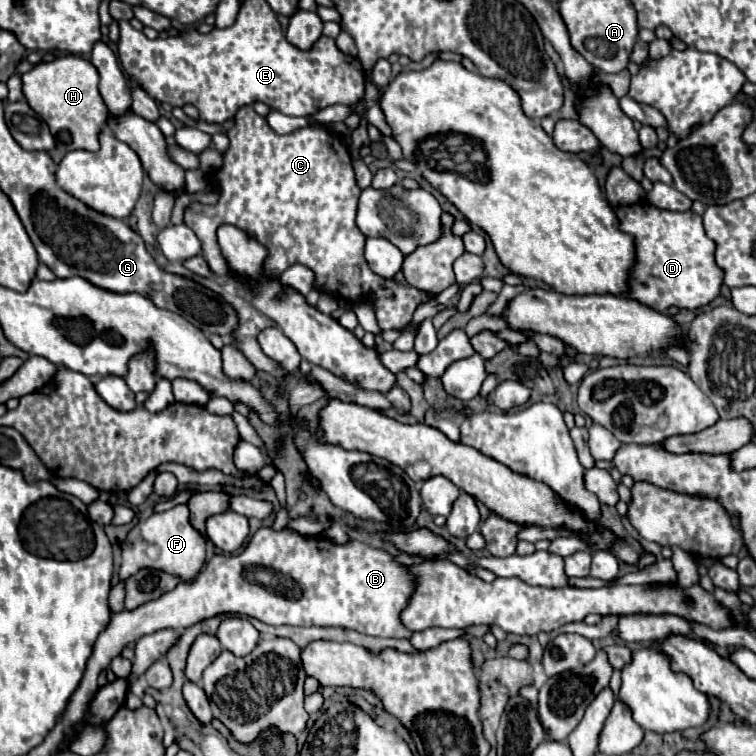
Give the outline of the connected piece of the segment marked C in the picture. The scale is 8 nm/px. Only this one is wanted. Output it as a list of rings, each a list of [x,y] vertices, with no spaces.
[[[243,106],[235,116],[233,128],[227,130],[227,138],[229,138],[229,148],[223,154],[223,166],[213,174],[215,184],[219,188],[219,200],[215,204],[191,202],[185,208],[185,218],[183,218],[183,222],[199,236],[203,258],[207,260],[209,270],[215,276],[229,278],[247,296],[251,296],[253,292],[253,280],[247,276],[237,276],[229,268],[217,244],[217,228],[223,224],[231,224],[267,248],[267,258],[263,262],[263,276],[265,276],[263,280],[277,278],[291,264],[303,264],[315,272],[315,284],[313,284],[315,290],[333,294],[333,298],[347,298],[349,302],[369,298],[381,330],[405,328],[413,320],[415,310],[433,298],[429,292],[419,292],[419,288],[411,288],[411,284],[399,284],[393,278],[383,280],[381,276],[375,276],[367,266],[363,256],[365,236],[363,232],[359,232],[355,224],[357,200],[361,188],[357,186],[351,166],[351,154],[343,136],[329,132],[327,126],[323,124],[309,124],[287,136],[279,136],[271,130],[267,120],[259,116],[251,106]]]

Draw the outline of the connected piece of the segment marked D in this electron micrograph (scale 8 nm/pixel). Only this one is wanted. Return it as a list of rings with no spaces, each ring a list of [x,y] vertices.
[[[651,204],[615,208],[619,230],[635,238],[635,264],[627,278],[627,298],[633,298],[657,312],[669,306],[697,310],[709,304],[721,288],[723,272],[715,264],[715,242],[705,234],[701,216],[693,210],[667,212]]]

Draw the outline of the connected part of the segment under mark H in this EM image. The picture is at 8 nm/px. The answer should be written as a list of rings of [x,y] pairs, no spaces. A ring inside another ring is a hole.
[[[67,54],[51,62],[39,62],[21,76],[21,82],[27,104],[31,104],[31,108],[47,122],[51,134],[57,136],[63,130],[71,134],[69,150],[99,148],[97,136],[103,130],[103,124],[107,122],[107,106],[99,96],[99,74],[89,60]]]

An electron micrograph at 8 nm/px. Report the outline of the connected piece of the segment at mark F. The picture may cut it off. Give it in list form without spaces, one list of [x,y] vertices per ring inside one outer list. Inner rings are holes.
[[[177,504],[167,512],[153,514],[147,520],[137,522],[127,534],[127,540],[121,544],[123,564],[119,570],[119,584],[113,586],[109,594],[111,612],[118,612],[124,608],[125,580],[141,568],[157,568],[169,574],[177,574],[183,580],[191,580],[205,562],[205,544],[207,536],[203,532],[195,532],[189,520],[187,504]]]

